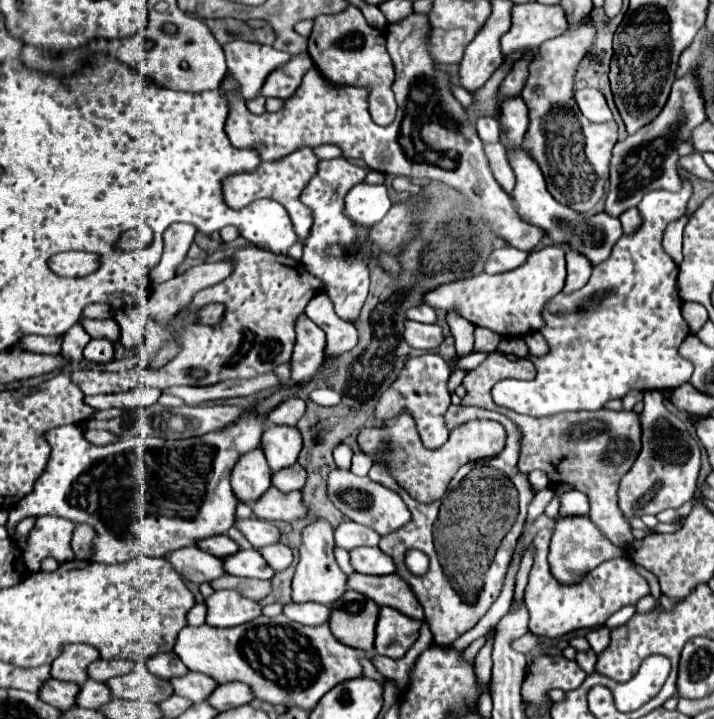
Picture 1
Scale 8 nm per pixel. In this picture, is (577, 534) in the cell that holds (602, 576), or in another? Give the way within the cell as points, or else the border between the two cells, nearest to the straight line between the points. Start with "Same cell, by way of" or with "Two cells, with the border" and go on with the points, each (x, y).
Two cells, with the border (559, 580), (564, 584), (575, 584), (585, 575), (588, 575), (588, 572), (602, 564), (602, 562), (618, 556), (629, 556)

